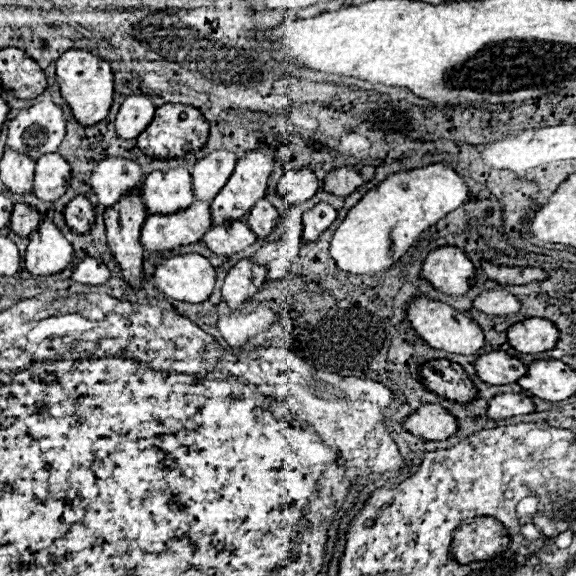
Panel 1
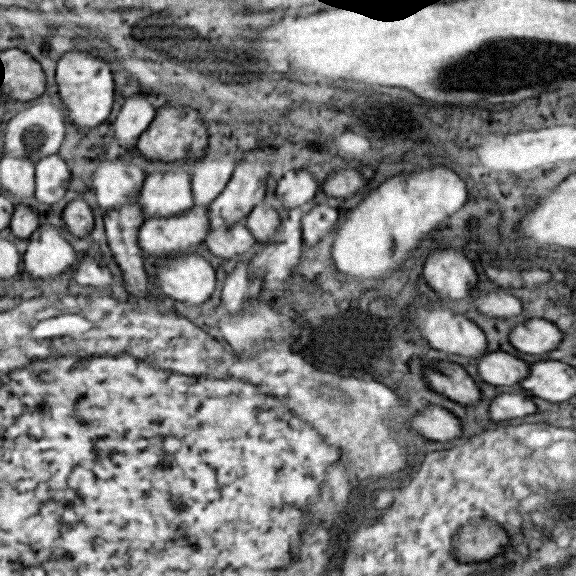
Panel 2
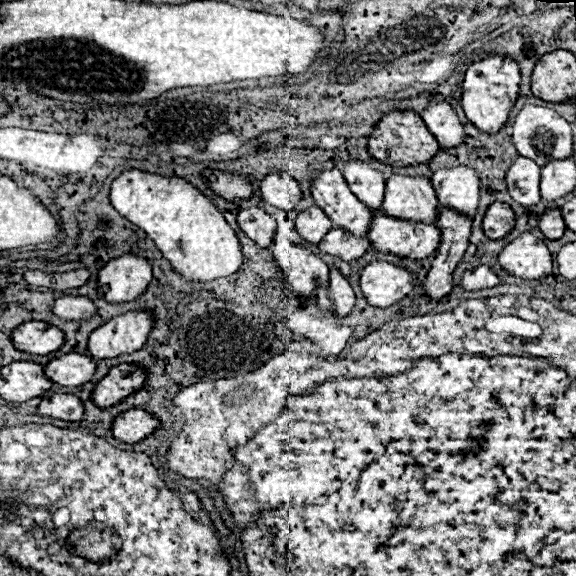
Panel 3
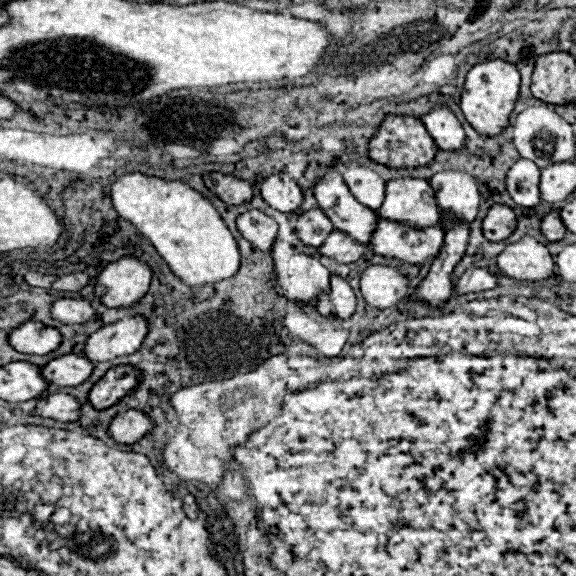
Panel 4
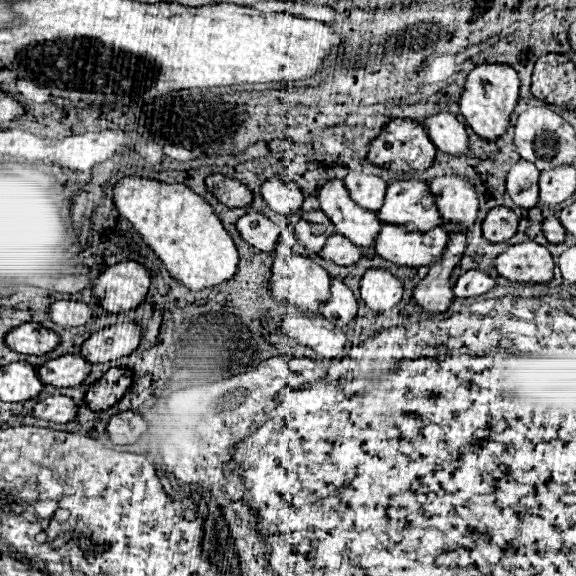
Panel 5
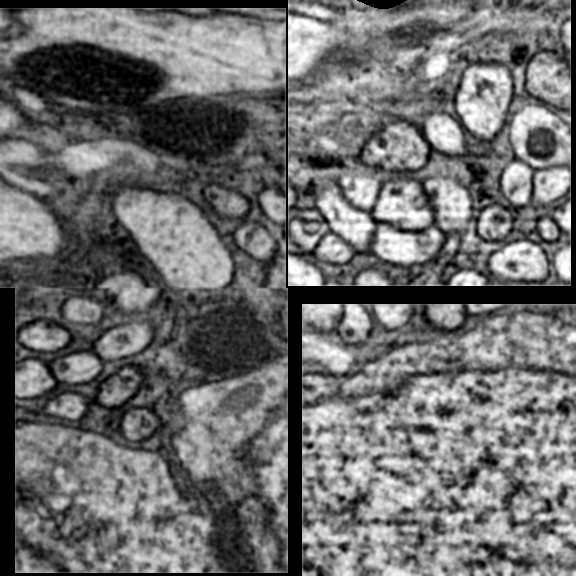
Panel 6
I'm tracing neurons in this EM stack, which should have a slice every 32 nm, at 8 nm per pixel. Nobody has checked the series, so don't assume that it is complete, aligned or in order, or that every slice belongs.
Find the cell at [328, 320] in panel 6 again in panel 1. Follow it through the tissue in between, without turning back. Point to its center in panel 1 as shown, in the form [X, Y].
[276, 256]

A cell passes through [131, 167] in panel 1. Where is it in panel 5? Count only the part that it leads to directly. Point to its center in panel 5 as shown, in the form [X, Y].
[457, 198]

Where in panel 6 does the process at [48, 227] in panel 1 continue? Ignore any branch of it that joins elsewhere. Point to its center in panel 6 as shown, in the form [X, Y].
[522, 262]

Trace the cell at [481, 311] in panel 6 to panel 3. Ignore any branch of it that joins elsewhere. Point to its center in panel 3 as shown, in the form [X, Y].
[476, 279]

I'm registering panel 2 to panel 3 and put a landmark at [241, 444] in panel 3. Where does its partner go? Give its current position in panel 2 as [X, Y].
[334, 444]

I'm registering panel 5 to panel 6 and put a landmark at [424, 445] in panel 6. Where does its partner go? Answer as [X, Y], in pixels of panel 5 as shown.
[411, 430]

